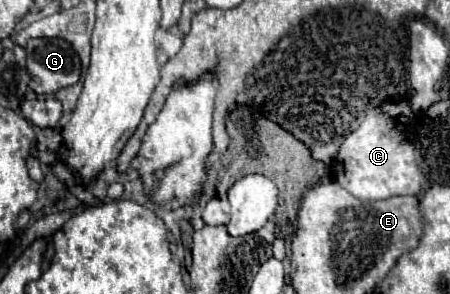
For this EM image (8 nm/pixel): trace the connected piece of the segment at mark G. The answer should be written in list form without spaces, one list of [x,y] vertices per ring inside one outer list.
[[[58,37],[30,39],[26,45],[26,65],[30,71],[30,89],[38,95],[52,95],[64,87],[76,85],[82,61],[74,47]]]

